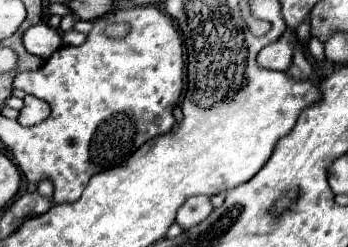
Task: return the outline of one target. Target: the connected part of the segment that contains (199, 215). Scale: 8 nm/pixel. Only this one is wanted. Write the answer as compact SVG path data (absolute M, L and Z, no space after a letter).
M205 195L189 197L177 211L177 223L183 229L189 229L191 225L197 225L199 221L203 221L211 211L213 211L213 205L211 205L209 197L205 197Z

